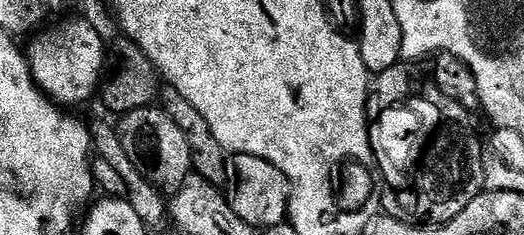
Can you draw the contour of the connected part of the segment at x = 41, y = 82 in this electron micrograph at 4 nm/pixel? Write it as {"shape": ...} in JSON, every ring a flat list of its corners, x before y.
{"shape":[[65,20,43,27,33,37,35,40,30,44,30,52,28,48,30,73,34,75,38,87,55,104,86,104,93,96,95,99,104,79,108,48,105,43,102,45,101,34,88,21]]}

